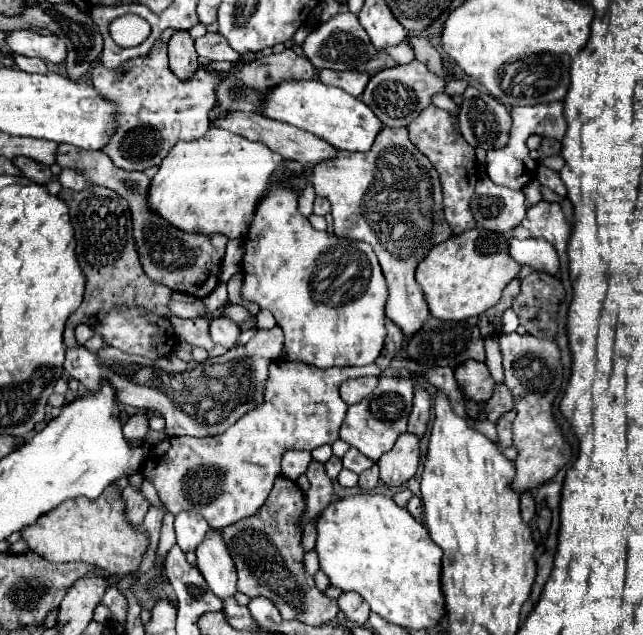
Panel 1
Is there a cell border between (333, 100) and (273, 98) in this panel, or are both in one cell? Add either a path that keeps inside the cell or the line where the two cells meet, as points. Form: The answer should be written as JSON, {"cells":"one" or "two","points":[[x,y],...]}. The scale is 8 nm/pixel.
{"cells":"one","points":[[303,93]]}

